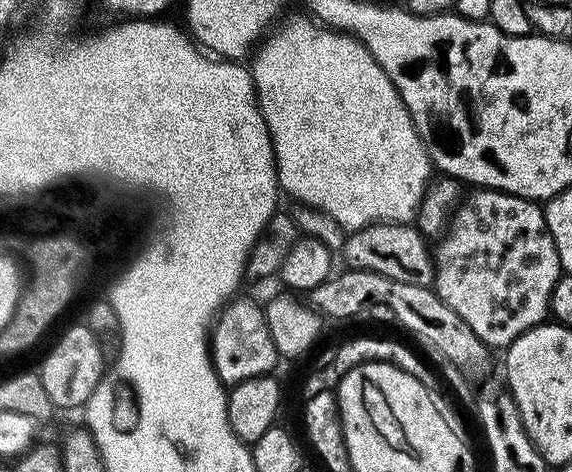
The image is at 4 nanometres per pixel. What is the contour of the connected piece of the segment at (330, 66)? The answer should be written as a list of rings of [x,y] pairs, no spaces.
[[[309,16],[292,17],[273,31],[259,44],[250,63],[251,75],[254,81],[254,91],[257,93],[258,107],[268,125],[270,143],[274,149],[274,163],[277,169],[279,188],[286,194],[290,193],[303,206],[318,209],[335,221],[347,232],[358,231],[361,227],[370,227],[374,223],[410,223],[418,212],[422,199],[426,196],[426,188],[432,178],[430,152],[418,135],[416,125],[388,73],[373,57],[362,43],[353,39],[347,32],[337,32],[314,22]]]

